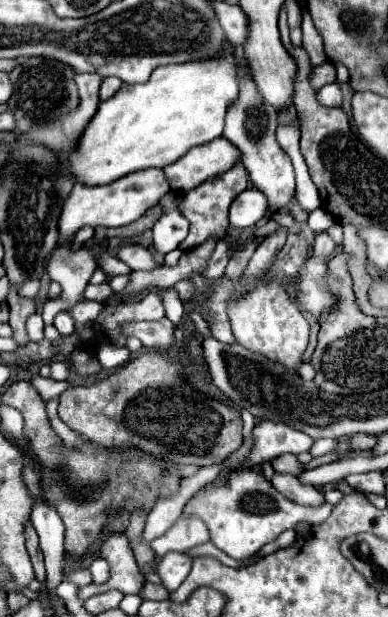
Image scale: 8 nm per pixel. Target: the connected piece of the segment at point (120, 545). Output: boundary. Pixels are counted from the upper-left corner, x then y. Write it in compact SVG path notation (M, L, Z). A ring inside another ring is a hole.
M110 534L108 540L100 546L100 554L104 560L108 560L112 576L108 578L108 584L90 584L80 590L80 600L88 600L102 592L110 592L112 588L118 588L122 594L138 594L146 580L138 572L126 534Z

